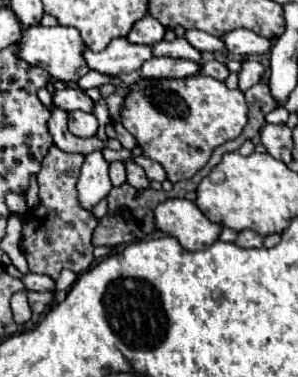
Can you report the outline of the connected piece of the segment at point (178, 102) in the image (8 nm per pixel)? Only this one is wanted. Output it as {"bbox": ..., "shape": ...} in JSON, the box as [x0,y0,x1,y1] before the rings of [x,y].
{"bbox":[123,76,247,184],"shape":[[[209,76],[181,80],[137,80],[125,96],[123,126],[135,136],[143,154],[159,162],[175,184],[195,176],[211,152],[227,140],[235,140],[247,124],[247,104],[241,90],[227,88]]]}

